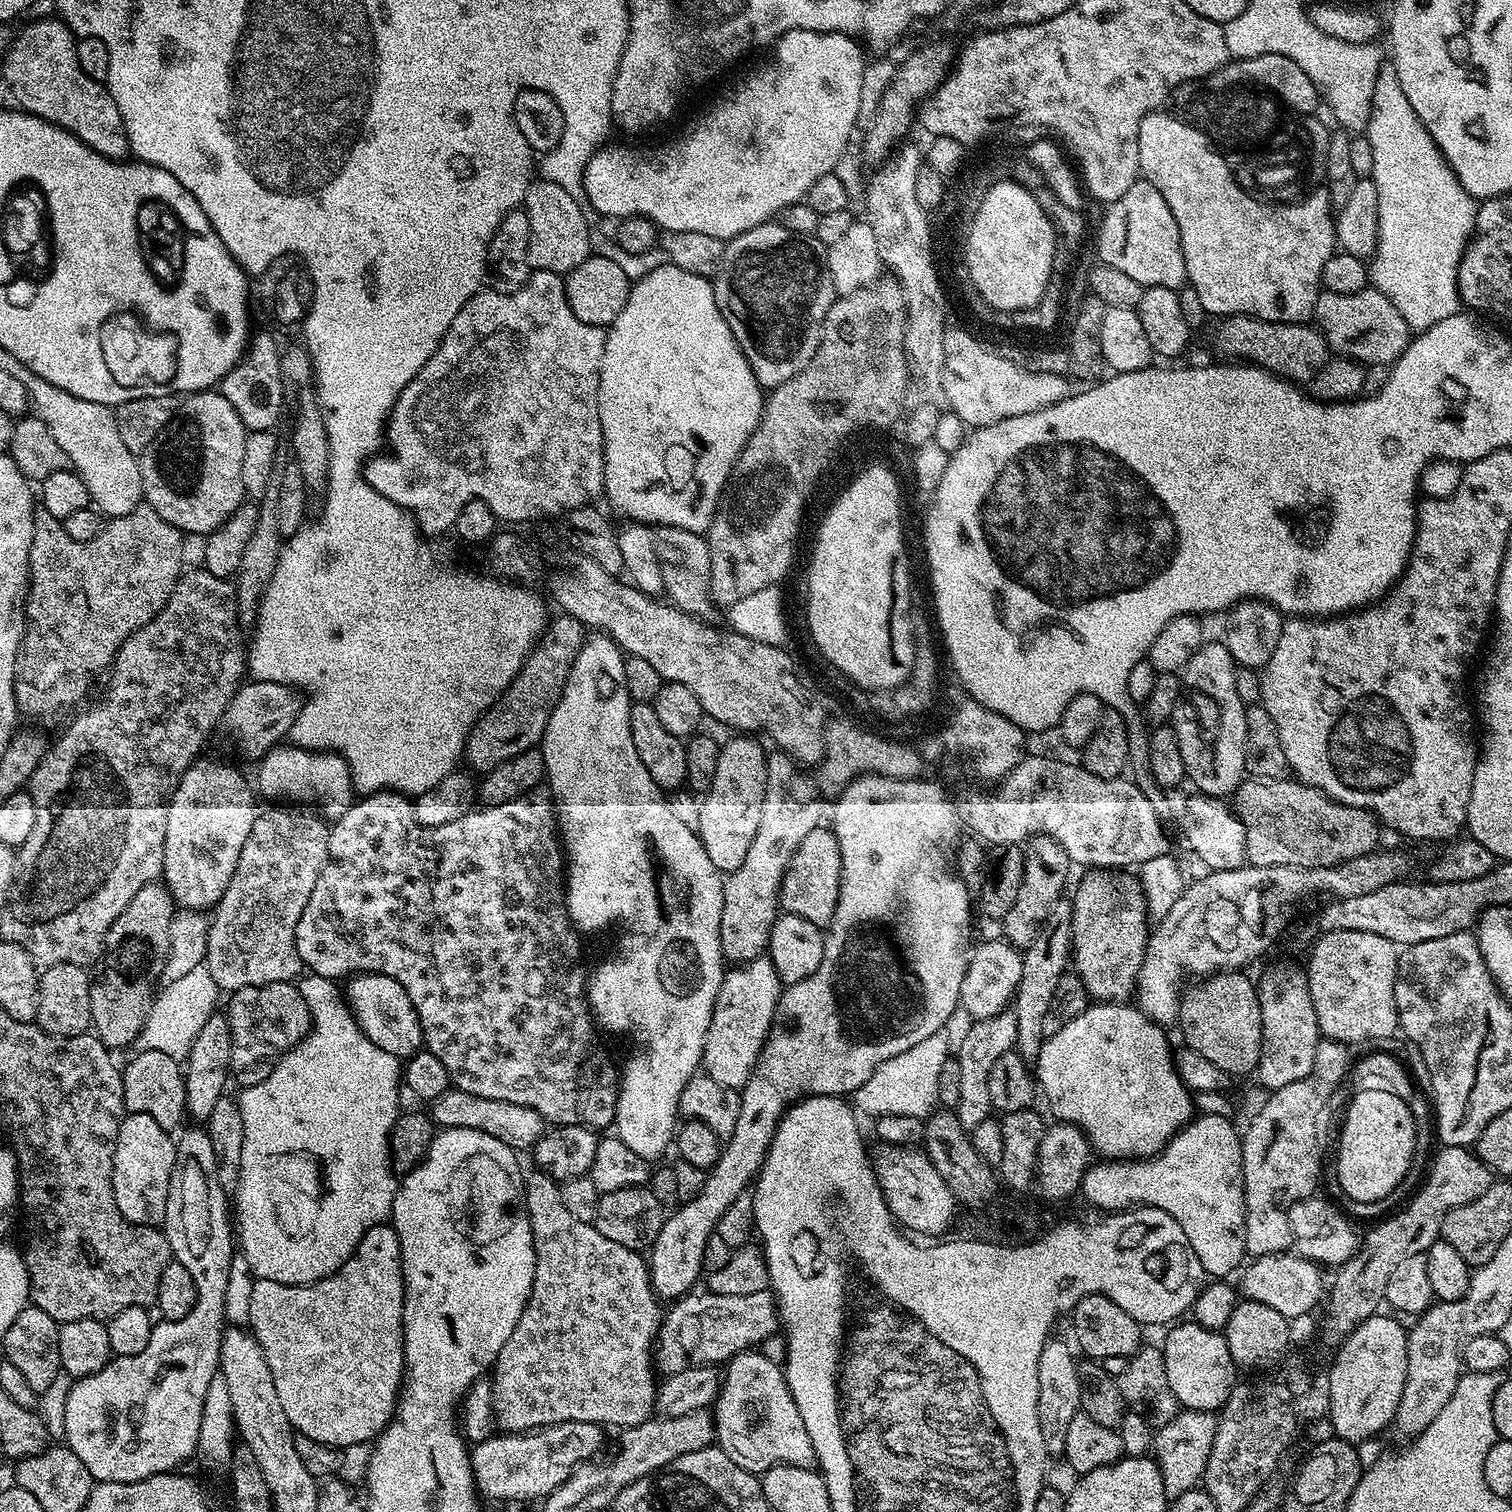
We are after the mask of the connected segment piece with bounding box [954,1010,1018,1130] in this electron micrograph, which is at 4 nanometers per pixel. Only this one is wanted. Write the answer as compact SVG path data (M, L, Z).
M1011 1010L999 1012L994 1018L977 1020L969 1023L968 1033L960 1040L960 1051L955 1053L959 1063L959 1073L964 1082L976 1080L976 1092L970 1086L965 1087L961 1094L961 1101L958 1102L954 1111L956 1117L962 1122L962 1126L971 1130L978 1126L978 1122L989 1119L993 1115L994 1109L990 1100L990 1093L987 1086L987 1079L990 1070L993 1069L994 1062L1007 1052L1013 1051L1016 1047L1016 1035L1018 1026Z

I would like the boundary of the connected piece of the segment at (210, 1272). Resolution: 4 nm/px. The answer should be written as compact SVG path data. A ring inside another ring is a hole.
M185 1127L183 1131L179 1133L178 1139L176 1140L176 1157L174 1158L174 1170L170 1174L170 1190L168 1191L168 1197L166 1198L166 1214L164 1215L162 1231L164 1237L168 1240L168 1245L172 1251L173 1261L182 1266L186 1266L186 1270L190 1270L190 1278L194 1278L194 1290L196 1291L194 1310L190 1310L190 1314L186 1314L186 1318L182 1318L181 1320L161 1319L159 1322L153 1323L152 1333L150 1334L150 1343L147 1344L146 1350L142 1350L142 1354L115 1357L109 1360L106 1366L102 1366L102 1370L98 1370L98 1374L79 1377L79 1379L73 1383L70 1394L66 1398L66 1410L63 1415L66 1418L66 1430L64 1431L66 1447L74 1454L78 1454L78 1458L82 1458L82 1466L86 1466L86 1470L90 1470L92 1479L96 1482L138 1482L139 1480L145 1480L146 1478L157 1476L163 1472L171 1472L179 1469L179 1464L186 1463L192 1455L195 1457L200 1446L202 1406L206 1402L206 1390L210 1390L210 1382L220 1371L220 1347L222 1346L222 1338L226 1331L224 1311L228 1308L228 1283L232 1280L234 1220L230 1215L229 1193L225 1192L222 1185L218 1182L214 1146L210 1146L210 1138L203 1127L192 1127L196 1128Z

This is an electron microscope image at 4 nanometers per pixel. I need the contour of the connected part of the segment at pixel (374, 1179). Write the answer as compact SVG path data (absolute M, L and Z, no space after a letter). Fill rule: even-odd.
M315 974L305 975L299 981L300 993L312 1015L311 1032L277 1062L266 1079L244 1088L238 1096L244 1130L239 1180L232 1196L234 1220L239 1251L240 1248L244 1251L244 1260L253 1277L262 1280L312 1284L325 1276L333 1276L352 1257L365 1234L391 1217L398 1187L398 1176L392 1173L392 1160L396 1163L397 1173L409 1172L423 1162L432 1145L434 1121L431 1115L412 1112L396 1120L400 1112L400 1090L402 1092L401 1061L366 1036L342 999L341 989L332 984L335 983L329 977ZM303 1155L322 1165L323 1179L317 1221L307 1239L300 1232L292 1232L284 1226L276 1208L274 1174L250 1172L252 1168L262 1168L268 1158L300 1158Z

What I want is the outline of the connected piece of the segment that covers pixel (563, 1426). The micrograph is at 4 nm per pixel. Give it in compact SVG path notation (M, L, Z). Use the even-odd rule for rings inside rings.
M558 1422L552 1424L549 1428L534 1428L531 1432L504 1432L496 1436L496 1434L489 1435L487 1440L481 1440L471 1449L470 1455L472 1457L472 1477L476 1480L476 1491L481 1497L489 1496L492 1500L532 1500L549 1496L554 1490L558 1490L558 1486L562 1486L562 1482L566 1482L572 1477L572 1471L580 1467L582 1462L591 1462L601 1455L600 1447L604 1444L605 1429L598 1424L591 1424L590 1422Z

